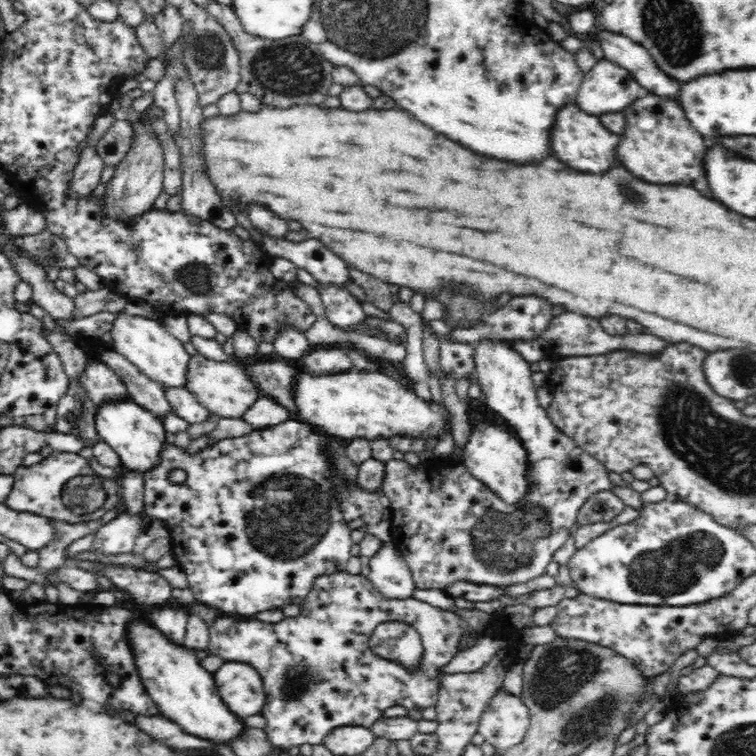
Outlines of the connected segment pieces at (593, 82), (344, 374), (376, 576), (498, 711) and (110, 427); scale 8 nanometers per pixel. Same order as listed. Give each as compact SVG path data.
M602 57L584 73L574 102L584 111L597 115L604 111L620 111L646 91L628 69Z
M302 364L294 366L293 376L287 385L291 404L294 405L291 413L298 420L309 425L322 427L327 435L343 438L349 441L354 436L366 436L371 440L378 436L392 434L414 434L415 436L439 436L443 431L447 411L443 406L430 404L416 397L413 391L402 388L395 380L379 371L369 372L366 368L350 367L343 371L331 373L317 373Z
M389 540L382 541L378 550L369 556L368 578L382 594L390 598L412 596L415 589L408 565Z
M502 690L482 714L478 732L504 752L524 740L529 724L530 711L523 700Z
M108 396L95 406L94 420L98 438L118 452L122 468L138 468L144 472L158 460L159 448L165 442L165 429L159 416L155 416L129 396Z

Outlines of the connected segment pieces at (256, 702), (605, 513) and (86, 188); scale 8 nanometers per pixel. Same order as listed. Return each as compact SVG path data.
M224 661L213 672L215 689L232 714L240 718L258 714L264 704L262 679L245 662Z
M600 489L590 493L576 514L580 525L610 520L620 512L623 502L610 490Z
M87 145L82 149L82 156L76 170L74 170L73 188L74 196L90 194L96 185L102 180L102 170L104 170L104 157L96 151L96 147Z

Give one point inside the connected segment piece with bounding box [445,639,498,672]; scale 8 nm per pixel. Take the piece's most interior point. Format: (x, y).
(471, 659)

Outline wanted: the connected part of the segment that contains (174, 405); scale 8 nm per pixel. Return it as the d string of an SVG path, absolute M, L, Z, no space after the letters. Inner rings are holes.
M161 384L164 401L168 402L170 411L181 418L186 418L191 424L205 421L208 410L196 399L185 385Z

